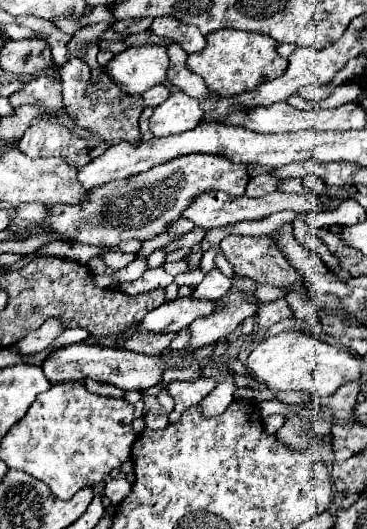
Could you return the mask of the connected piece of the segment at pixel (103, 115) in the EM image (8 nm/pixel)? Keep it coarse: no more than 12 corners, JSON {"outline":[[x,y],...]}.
{"outline":[[78,59],[60,67],[64,109],[108,147],[140,141],[140,95]]}

